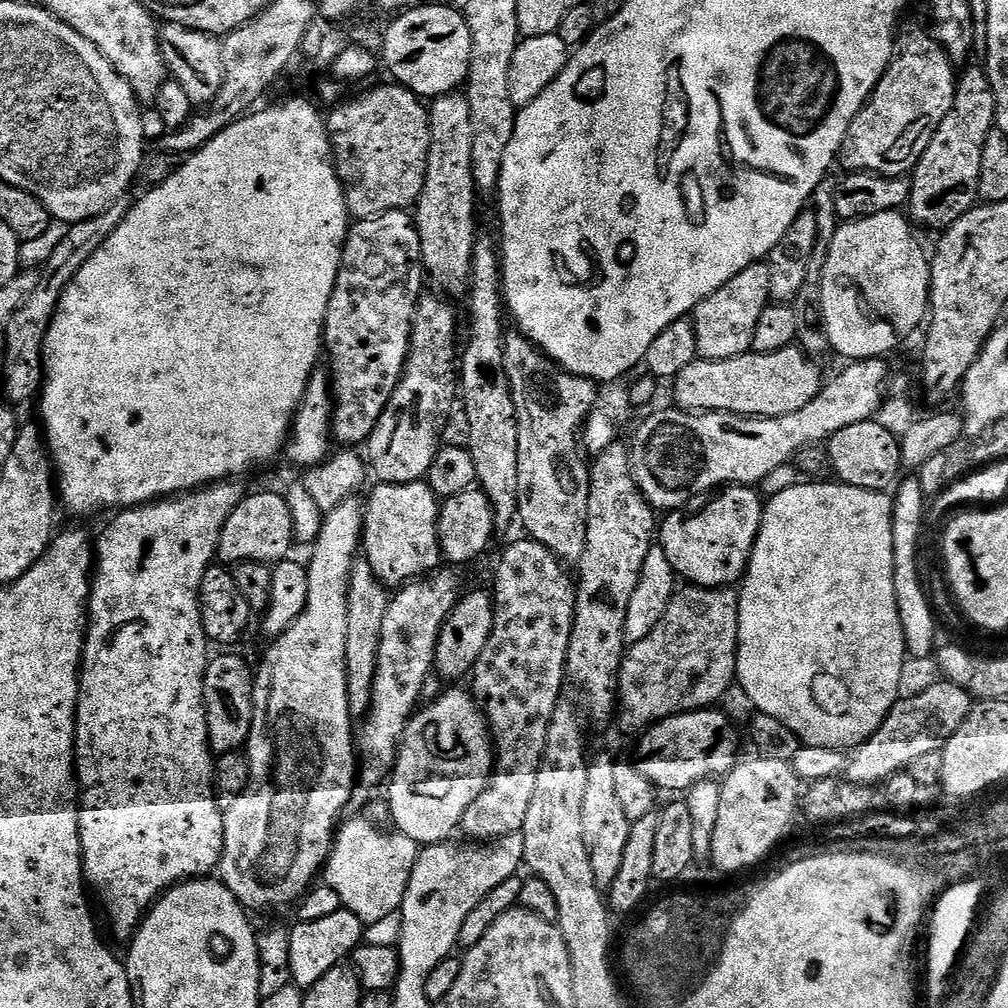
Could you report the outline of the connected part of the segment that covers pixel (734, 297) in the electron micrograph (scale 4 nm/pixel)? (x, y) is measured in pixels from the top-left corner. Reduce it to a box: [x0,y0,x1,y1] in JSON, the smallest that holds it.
[690,262,771,360]

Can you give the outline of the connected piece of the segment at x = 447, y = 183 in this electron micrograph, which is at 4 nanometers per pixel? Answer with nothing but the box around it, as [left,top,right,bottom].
[414,94,478,298]

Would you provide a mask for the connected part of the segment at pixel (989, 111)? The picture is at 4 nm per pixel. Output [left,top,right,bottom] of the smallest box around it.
[906,67,996,229]

